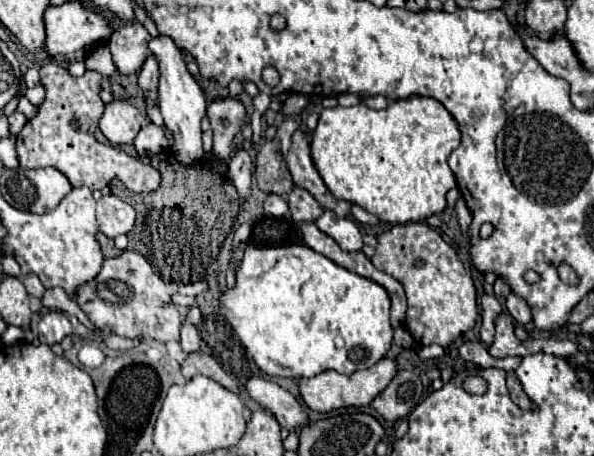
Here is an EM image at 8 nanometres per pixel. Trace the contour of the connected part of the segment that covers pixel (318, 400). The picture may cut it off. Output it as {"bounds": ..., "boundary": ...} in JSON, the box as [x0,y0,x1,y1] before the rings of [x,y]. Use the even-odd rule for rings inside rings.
{"bounds":[300,357,398,413],"boundary":[[[384,357],[370,369],[362,369],[352,375],[342,375],[338,371],[324,371],[316,377],[300,379],[300,395],[312,411],[320,411],[320,413],[328,413],[340,407],[364,407],[370,405],[372,399],[386,389],[386,385],[392,381],[392,377],[396,377],[396,373],[398,373],[396,361]]]}

